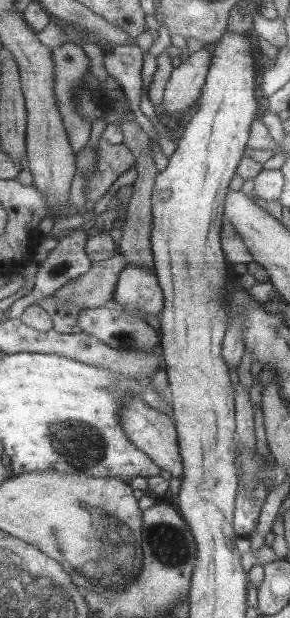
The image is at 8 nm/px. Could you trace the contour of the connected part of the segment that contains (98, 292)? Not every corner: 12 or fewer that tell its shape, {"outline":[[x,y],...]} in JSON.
{"outline":[[130,260],[97,261],[56,296],[88,308],[110,306]]}

